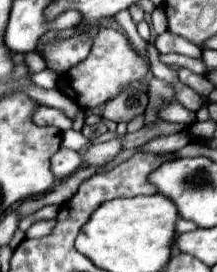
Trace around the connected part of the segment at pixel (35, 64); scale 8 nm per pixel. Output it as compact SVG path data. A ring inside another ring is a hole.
M24 52L22 60L24 60L24 66L28 68L28 76L26 78L32 78L36 72L42 72L46 68L44 60L36 52Z

